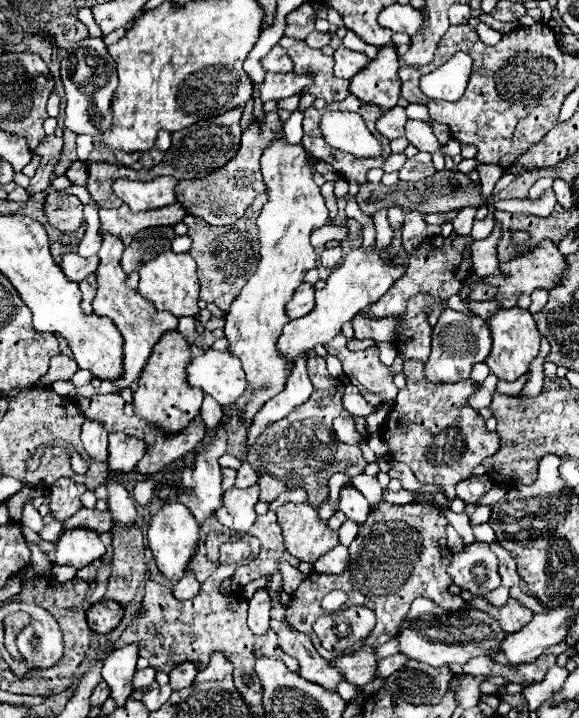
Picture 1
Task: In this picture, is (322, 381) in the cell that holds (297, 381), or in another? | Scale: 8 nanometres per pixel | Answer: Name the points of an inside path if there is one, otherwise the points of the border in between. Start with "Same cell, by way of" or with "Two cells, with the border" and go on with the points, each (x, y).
Two cells, with the border (251, 446), (270, 424), (289, 416), (293, 409), (305, 404), (309, 400), (313, 392), (313, 384), (308, 376), (307, 365), (308, 360), (316, 356)

